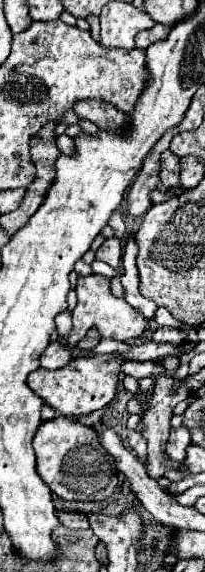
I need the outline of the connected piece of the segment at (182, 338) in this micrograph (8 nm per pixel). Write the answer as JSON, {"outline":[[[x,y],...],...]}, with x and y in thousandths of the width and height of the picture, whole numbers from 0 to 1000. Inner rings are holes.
{"outline":[[[780,573],[741,584],[741,594],[751,598],[820,598],[820,601],[868,605],[868,601],[898,601],[917,594],[917,587],[907,587],[907,580],[859,577],[859,573]]]}

